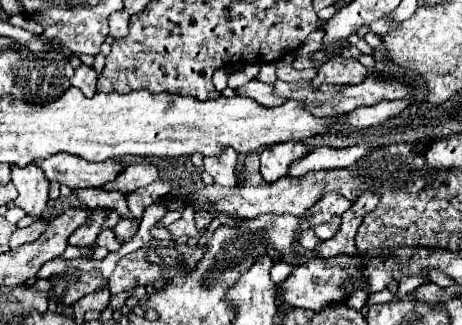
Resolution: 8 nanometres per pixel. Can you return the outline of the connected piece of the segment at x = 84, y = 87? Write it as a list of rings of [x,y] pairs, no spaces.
[[[80,65],[74,73],[74,77],[70,79],[70,83],[74,87],[78,87],[86,97],[94,97],[94,93],[96,93],[96,71],[88,65]]]

